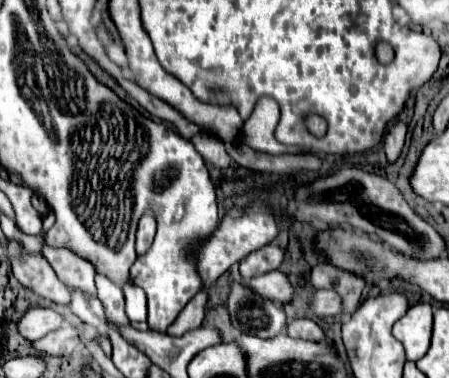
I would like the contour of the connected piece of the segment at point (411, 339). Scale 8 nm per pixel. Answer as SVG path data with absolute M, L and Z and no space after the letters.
M417 303L409 307L409 311L393 325L393 335L397 341L403 343L409 361L419 361L427 353L431 341L431 327L433 313L429 303Z

